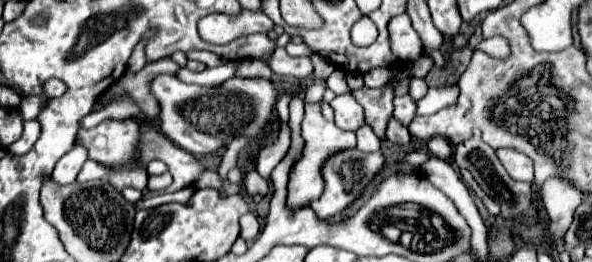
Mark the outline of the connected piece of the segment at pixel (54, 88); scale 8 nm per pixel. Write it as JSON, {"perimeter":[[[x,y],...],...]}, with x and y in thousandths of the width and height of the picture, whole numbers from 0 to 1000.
{"perimeter":[[[86,298],[86,305],[79,305],[73,321],[73,351],[79,366],[86,366],[86,374],[100,374],[100,366],[106,366],[113,351],[113,328],[110,328],[110,313],[103,313],[96,298]]]}

